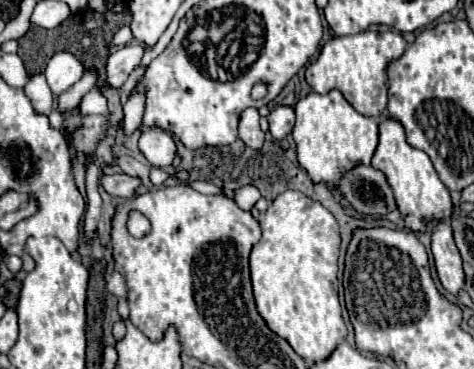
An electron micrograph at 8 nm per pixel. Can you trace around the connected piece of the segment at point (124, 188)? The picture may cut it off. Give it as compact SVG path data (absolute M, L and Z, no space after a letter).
M102 175L100 177L100 185L106 193L114 195L114 197L122 197L122 199L130 199L136 191L136 187L140 185L138 177L130 177L130 175Z

